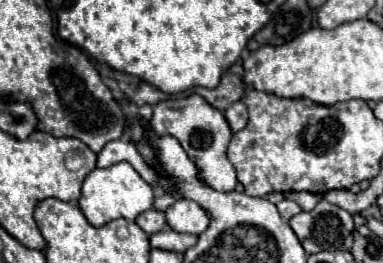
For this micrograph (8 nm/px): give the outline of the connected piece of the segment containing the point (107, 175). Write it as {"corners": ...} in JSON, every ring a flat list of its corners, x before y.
{"corners":[[116,163,106,169,94,169,86,175,82,183,82,195,78,199,78,207,88,219,90,225,102,227,112,219,130,219,134,221,140,213,150,209,154,203,154,191,152,187,134,171,130,163]]}

